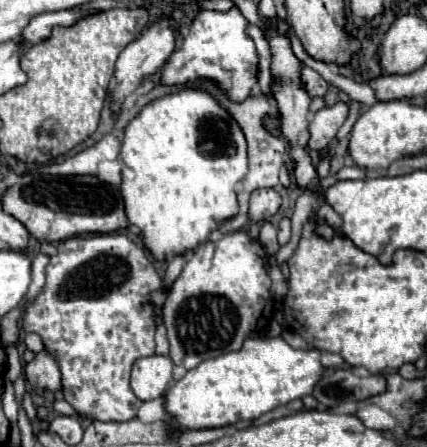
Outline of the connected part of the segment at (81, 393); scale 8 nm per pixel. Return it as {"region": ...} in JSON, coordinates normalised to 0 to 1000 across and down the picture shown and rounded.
{"region":[[[213,523],[213,528],[176,528],[176,532],[157,532],[138,546],[138,564],[115,582],[110,591],[110,635],[105,649],[63,685],[59,707],[54,707],[54,738],[59,743],[82,743],[101,756],[101,770],[115,787],[129,792],[129,805],[143,819],[143,837],[148,837],[148,881],[152,895],[176,913],[180,931],[190,935],[218,935],[218,940],[241,940],[241,944],[297,944],[311,940],[321,931],[326,908],[335,904],[307,872],[302,864],[302,837],[307,837],[307,819],[321,801],[335,796],[358,796],[363,792],[363,765],[358,765],[358,747],[363,747],[363,720],[358,720],[358,680],[354,680],[354,653],[377,644],[382,626],[368,613],[368,604],[358,600],[358,591],[349,586],[349,577],[340,573],[335,555],[316,550],[293,523]]]}

